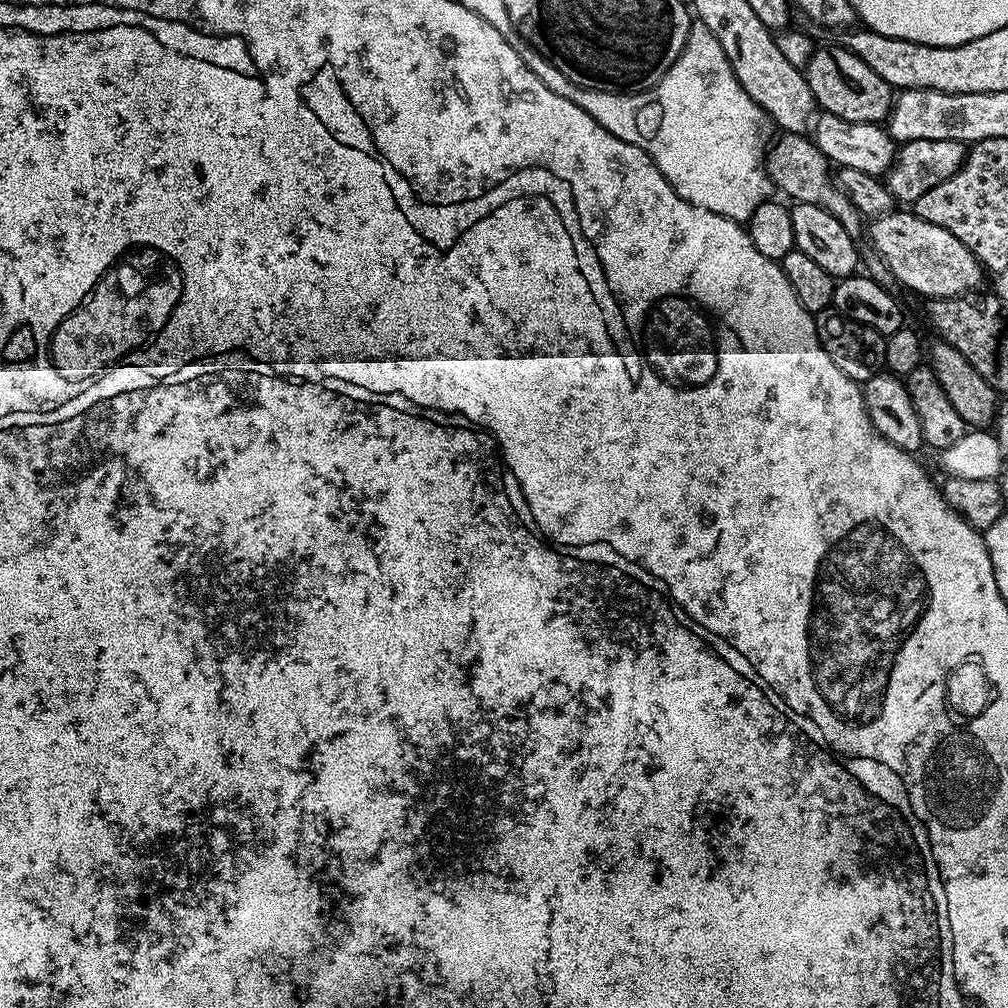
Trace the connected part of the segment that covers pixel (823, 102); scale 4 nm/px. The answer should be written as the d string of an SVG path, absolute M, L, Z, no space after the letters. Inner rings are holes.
M839 43L836 44L829 48L817 47L808 67L803 69L817 105L848 124L880 124L887 121L894 103L894 89L882 82L882 78L878 78L878 74L874 74L874 70L870 70L862 58Z

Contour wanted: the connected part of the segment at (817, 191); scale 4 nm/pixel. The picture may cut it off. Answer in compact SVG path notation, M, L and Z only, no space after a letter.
M780 134L777 135L776 145L769 147L766 152L766 171L769 180L777 189L780 188L789 196L789 201L797 204L813 204L838 218L842 226L853 237L861 235L862 217L860 211L850 202L848 195L842 191L840 185L836 183L833 173L828 173L830 162L818 150L818 146L813 144L811 139L804 134Z

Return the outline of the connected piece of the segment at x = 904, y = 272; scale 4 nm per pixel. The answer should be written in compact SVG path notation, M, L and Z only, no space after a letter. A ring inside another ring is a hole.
M893 210L885 216L875 217L867 225L866 236L872 239L871 251L887 266L891 279L905 284L923 298L950 298L975 293L980 283L985 283L986 273L977 258L950 230L926 222L912 210Z

